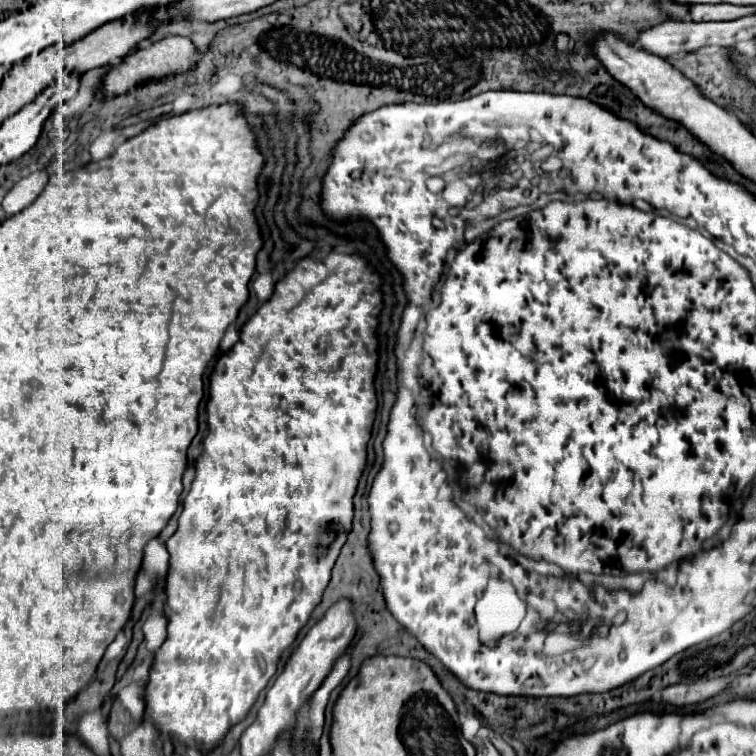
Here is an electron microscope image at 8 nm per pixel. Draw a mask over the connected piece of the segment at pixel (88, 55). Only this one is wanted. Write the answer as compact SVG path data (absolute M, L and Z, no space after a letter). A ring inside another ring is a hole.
M140 12L128 14L126 20L114 20L112 24L104 24L100 28L96 28L94 32L86 34L82 40L76 40L74 44L66 46L66 54L64 54L66 66L76 74L84 74L90 68L106 66L108 62L114 62L114 60L126 56L134 46L138 46L142 40L146 40L150 36L150 32L156 28L158 28L158 24L154 20L150 20L148 16L142 16ZM70 50L74 50L74 56Z

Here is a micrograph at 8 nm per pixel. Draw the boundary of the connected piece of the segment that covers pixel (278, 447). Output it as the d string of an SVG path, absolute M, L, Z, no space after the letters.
M332 252L320 262L314 262L312 258L300 260L294 266L294 270L290 270L276 284L272 298L260 304L260 308L240 328L240 340L232 346L230 352L218 358L218 364L210 374L210 398L206 406L210 432L204 438L202 454L196 460L196 476L188 496L184 498L184 510L178 518L178 530L166 542L166 548L170 552L170 570L166 576L168 634L164 644L154 654L144 696L146 702L144 720L150 722L162 736L178 738L178 742L184 746L196 746L196 750L202 754L218 746L228 734L228 730L248 716L260 692L268 686L270 678L274 676L278 658L286 648L294 644L298 632L306 626L312 610L320 604L324 588L330 580L332 566L340 554L342 544L346 542L346 534L350 532L352 496L356 492L356 484L366 462L366 444L370 440L372 422L376 414L376 392L372 380L378 362L376 354L378 342L374 330L378 324L376 316L382 304L378 286L380 286L378 274L360 256Z

